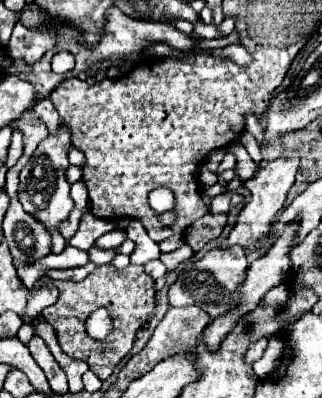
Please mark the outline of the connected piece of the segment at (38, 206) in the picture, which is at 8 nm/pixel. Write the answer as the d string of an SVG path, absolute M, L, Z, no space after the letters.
M59 122L59 132L55 136L49 134L43 142L39 142L31 160L21 170L21 184L19 184L19 192L17 192L23 208L51 232L51 236L53 236L51 250L55 254L63 252L63 248L65 248L65 238L59 234L57 226L63 220L67 220L69 212L73 210L73 200L69 196L69 182L65 178L65 170L69 166L69 160L67 160L69 150L71 150L71 130L67 130L67 126L63 126L63 122Z

